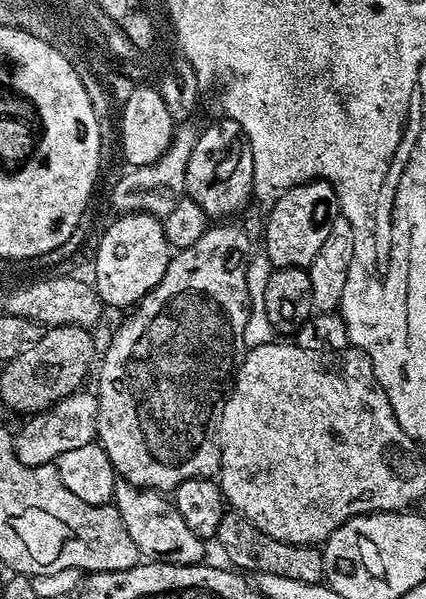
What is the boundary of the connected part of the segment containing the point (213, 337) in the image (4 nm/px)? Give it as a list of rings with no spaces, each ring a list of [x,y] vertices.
[[[236,222],[213,223],[204,231],[202,238],[198,238],[198,242],[194,242],[194,246],[179,249],[169,259],[166,274],[162,274],[162,282],[158,282],[158,286],[154,286],[154,290],[150,290],[142,297],[140,303],[135,305],[134,311],[131,313],[133,316],[113,334],[112,341],[108,344],[108,349],[105,352],[103,349],[102,359],[98,364],[98,372],[100,368],[100,392],[98,391],[95,439],[106,450],[117,477],[123,483],[132,484],[135,488],[168,494],[182,482],[212,478],[220,471],[220,445],[213,437],[212,440],[208,437],[208,419],[211,416],[213,419],[214,416],[212,400],[218,399],[217,401],[219,401],[225,395],[226,385],[229,383],[230,377],[238,364],[236,343],[239,342],[240,335],[248,328],[248,284],[250,285],[248,275],[248,265],[250,263],[248,232],[242,225],[232,223]]]

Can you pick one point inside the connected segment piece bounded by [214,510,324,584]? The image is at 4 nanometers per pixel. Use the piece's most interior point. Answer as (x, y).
(245, 546)

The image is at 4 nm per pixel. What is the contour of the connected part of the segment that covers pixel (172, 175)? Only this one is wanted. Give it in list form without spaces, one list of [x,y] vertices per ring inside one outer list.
[[[180,122],[175,125],[172,133],[172,141],[167,150],[154,162],[137,168],[129,167],[116,180],[112,188],[112,204],[117,213],[145,212],[157,218],[163,218],[174,210],[174,206],[185,195],[186,186],[186,162],[190,160],[190,154],[194,152],[198,128],[192,122]]]

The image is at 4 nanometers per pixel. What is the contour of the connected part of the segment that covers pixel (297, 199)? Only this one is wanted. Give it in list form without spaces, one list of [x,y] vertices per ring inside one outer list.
[[[310,180],[306,184],[294,184],[290,190],[282,194],[267,209],[268,221],[264,224],[263,255],[267,256],[269,265],[277,268],[306,268],[314,262],[318,250],[322,250],[322,242],[326,242],[326,234],[330,234],[330,226],[338,215],[336,190],[329,180]]]

